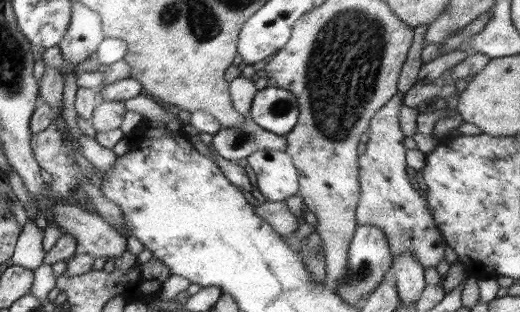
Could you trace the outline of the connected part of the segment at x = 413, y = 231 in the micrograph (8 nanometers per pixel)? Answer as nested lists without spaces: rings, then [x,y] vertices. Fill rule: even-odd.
[[[396,92],[382,108],[372,115],[369,120],[368,140],[365,143],[364,152],[357,158],[358,167],[358,190],[359,200],[355,208],[355,219],[357,225],[372,225],[382,229],[384,237],[388,242],[391,258],[399,254],[409,254],[422,266],[422,269],[432,267],[433,269],[443,259],[443,237],[440,236],[438,228],[432,218],[432,212],[426,204],[426,200],[421,197],[420,191],[411,187],[406,175],[406,165],[404,163],[404,134],[398,128],[398,109],[402,103],[404,94]]]

